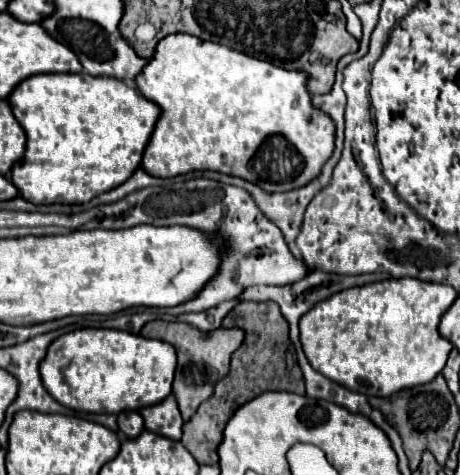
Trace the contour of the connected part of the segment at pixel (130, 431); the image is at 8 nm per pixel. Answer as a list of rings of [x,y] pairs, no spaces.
[[[120,412],[118,426],[126,438],[134,438],[144,430],[144,420],[142,420],[140,412]]]

